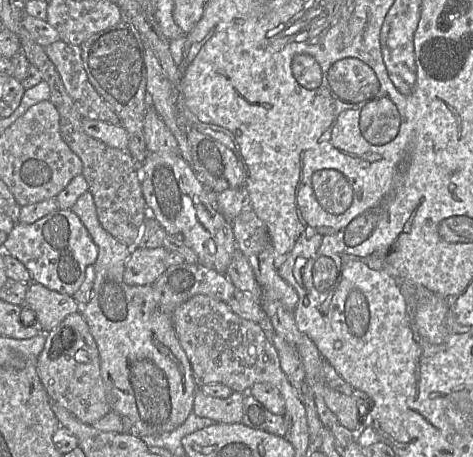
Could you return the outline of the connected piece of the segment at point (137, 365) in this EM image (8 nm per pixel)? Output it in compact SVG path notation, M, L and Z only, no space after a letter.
M89 191L82 194L71 210L98 247L98 257L92 265L95 270L92 296L86 305L81 305L81 314L97 344L111 411L132 421L135 436L172 432L193 412L197 390L189 359L178 340L172 318L161 311L153 285L131 286L124 282L125 263L132 248L102 227L93 195Z

